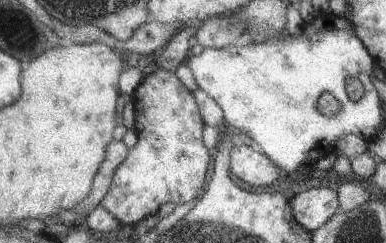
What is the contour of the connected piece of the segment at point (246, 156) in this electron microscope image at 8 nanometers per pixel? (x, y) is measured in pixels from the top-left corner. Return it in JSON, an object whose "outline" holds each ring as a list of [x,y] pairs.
{"outline":[[[237,142],[231,150],[231,171],[251,186],[271,186],[284,173],[276,162],[273,162],[256,145],[245,145]]]}

